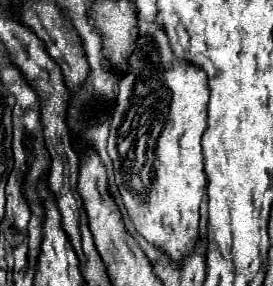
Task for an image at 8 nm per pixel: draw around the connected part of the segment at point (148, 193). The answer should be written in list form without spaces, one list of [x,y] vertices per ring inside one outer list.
[[[160,24],[154,34],[140,34],[136,38],[132,56],[128,60],[128,72],[118,80],[118,98],[110,124],[108,154],[114,160],[114,176],[122,196],[122,202],[136,226],[136,230],[152,244],[162,248],[174,260],[182,260],[198,236],[200,202],[206,186],[204,156],[200,138],[206,130],[206,104],[208,104],[208,76],[188,64],[188,60],[176,60],[168,44],[168,36]]]

